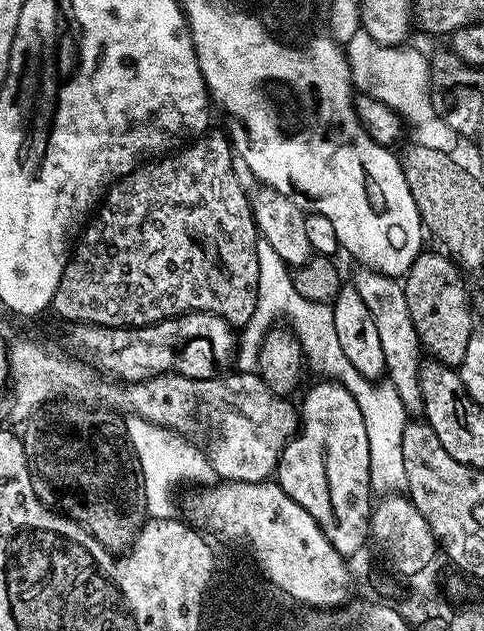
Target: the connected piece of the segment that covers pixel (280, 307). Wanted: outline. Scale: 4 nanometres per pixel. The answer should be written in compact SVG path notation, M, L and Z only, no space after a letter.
M259 237L256 244L257 261L260 262L260 282L258 283L258 301L256 310L252 310L252 318L241 329L237 337L236 364L241 371L254 372L258 366L260 342L264 342L266 333L275 327L281 316L287 316L289 327L298 334L302 343L302 355L305 363L310 364L319 373L319 377L343 384L356 398L360 406L360 414L364 414L364 426L368 430L368 450L370 451L370 487L378 494L398 494L405 489L404 474L404 426L408 422L408 414L404 410L404 402L400 402L400 394L389 386L381 388L371 377L360 374L348 358L344 358L344 350L340 350L340 338L336 338L334 310L330 304L310 302L300 294L294 285L291 269L280 258L268 240Z

